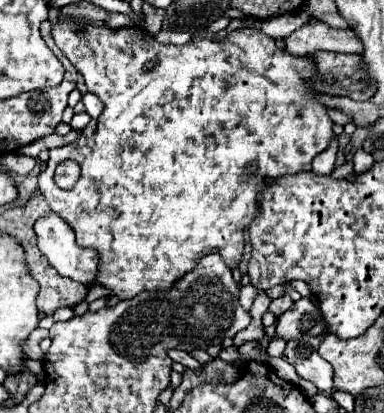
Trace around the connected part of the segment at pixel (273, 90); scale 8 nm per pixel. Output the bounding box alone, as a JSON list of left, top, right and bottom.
[39,18,333,300]

